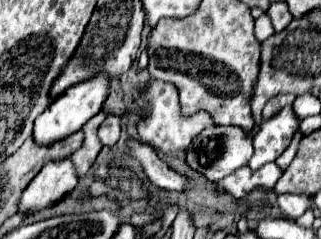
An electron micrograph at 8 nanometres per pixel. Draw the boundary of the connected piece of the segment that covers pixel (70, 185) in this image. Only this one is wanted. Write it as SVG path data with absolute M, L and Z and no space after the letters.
M70 156L62 160L52 160L44 164L44 168L24 190L20 200L20 212L36 212L48 208L62 196L72 192L76 184L78 184L78 172Z

